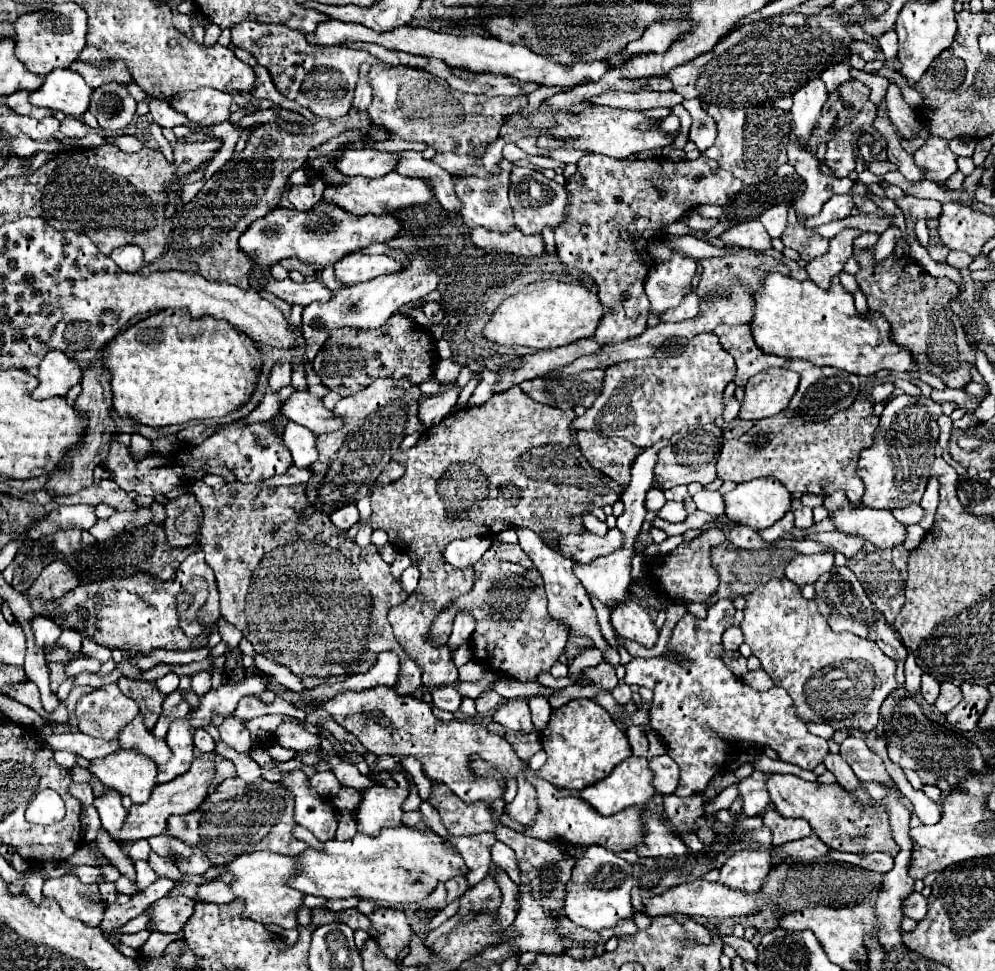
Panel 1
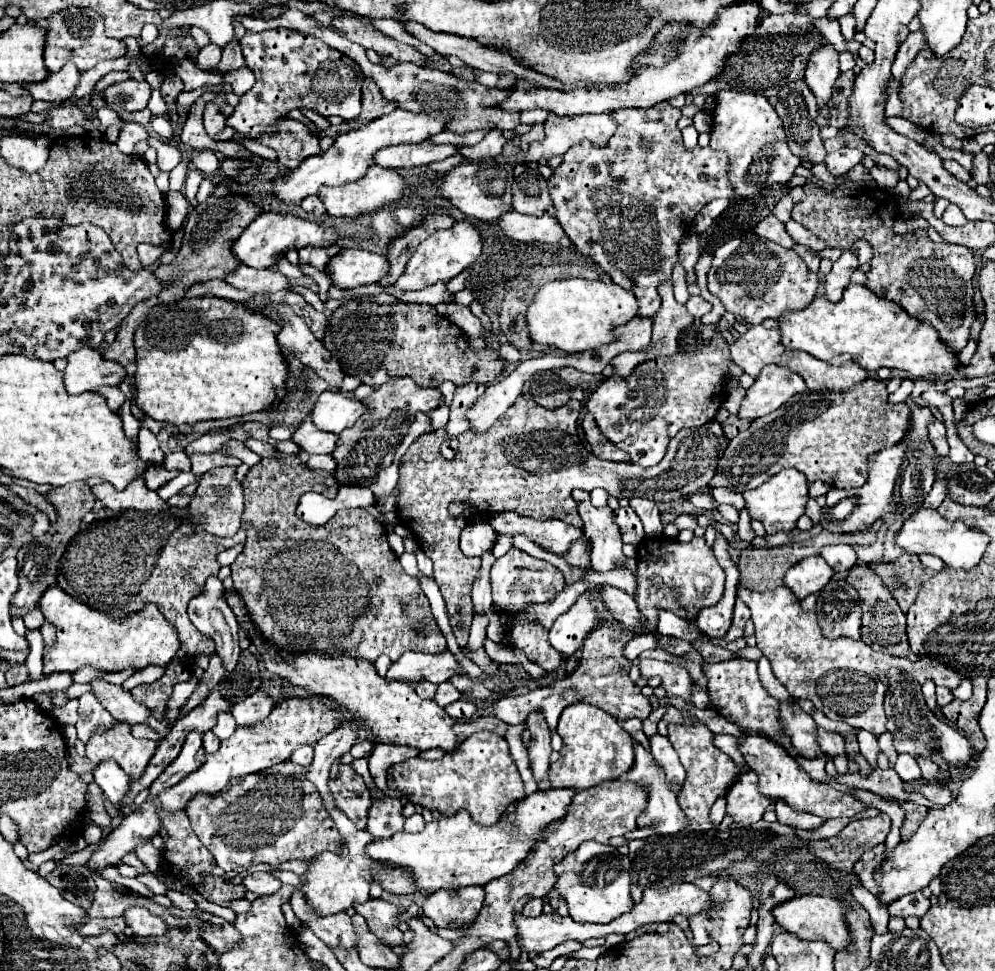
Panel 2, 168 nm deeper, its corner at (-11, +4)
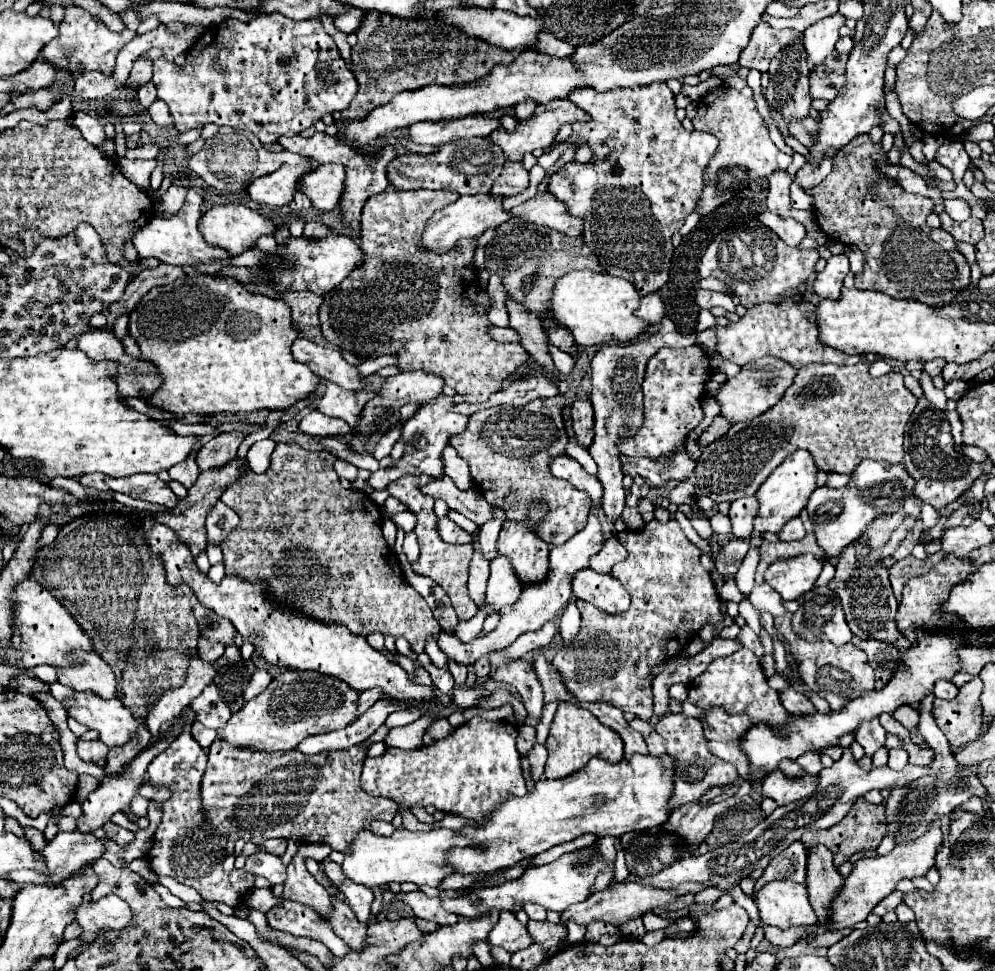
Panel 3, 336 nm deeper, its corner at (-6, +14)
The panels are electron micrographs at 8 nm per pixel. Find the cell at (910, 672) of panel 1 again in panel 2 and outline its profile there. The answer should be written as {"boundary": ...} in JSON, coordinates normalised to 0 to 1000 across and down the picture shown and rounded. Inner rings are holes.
{"boundary":[[[932,700],[928,704],[928,717],[930,717],[930,723],[934,729],[942,731],[942,723],[940,723],[940,702],[938,700]]]}

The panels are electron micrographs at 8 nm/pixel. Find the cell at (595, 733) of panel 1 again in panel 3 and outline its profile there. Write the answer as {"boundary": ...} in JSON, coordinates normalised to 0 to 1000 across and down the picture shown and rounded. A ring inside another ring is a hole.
{"boundary":[[[573,723],[561,725],[561,733],[549,762],[549,770],[551,770],[551,785],[547,795],[549,801],[569,801],[579,793],[585,793],[597,779],[609,785],[621,785],[625,783],[627,777],[625,760],[619,758],[615,750],[609,750],[591,731],[581,729],[579,725]]]}

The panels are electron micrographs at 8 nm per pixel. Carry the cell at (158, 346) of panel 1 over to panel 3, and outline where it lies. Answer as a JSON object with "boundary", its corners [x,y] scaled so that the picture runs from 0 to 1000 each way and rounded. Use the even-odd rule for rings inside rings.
{"boundary":[[[199,282],[195,286],[191,284],[183,284],[179,288],[175,288],[173,292],[167,295],[157,295],[153,297],[141,311],[139,315],[131,321],[131,334],[129,334],[129,342],[131,346],[139,352],[141,360],[143,360],[143,371],[151,371],[157,375],[157,379],[161,381],[161,385],[165,387],[165,395],[159,404],[155,404],[155,410],[149,408],[151,416],[157,420],[163,420],[167,424],[185,428],[185,426],[203,426],[203,428],[213,428],[213,426],[221,426],[221,424],[257,424],[257,422],[287,422],[291,420],[295,414],[310,410],[322,389],[318,385],[314,385],[314,381],[306,375],[295,373],[293,369],[293,354],[297,348],[302,348],[302,342],[297,340],[297,336],[293,334],[293,319],[291,315],[281,309],[281,307],[271,307],[259,301],[251,301],[247,299],[237,286],[219,286],[219,284],[209,284],[209,282]]]}

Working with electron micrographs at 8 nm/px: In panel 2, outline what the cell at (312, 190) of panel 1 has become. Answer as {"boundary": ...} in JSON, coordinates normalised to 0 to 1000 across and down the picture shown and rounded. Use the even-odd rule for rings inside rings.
{"boundary":[[[309,202],[309,204],[303,208],[303,214],[309,216],[309,218],[315,218],[315,220],[319,220],[319,222],[327,220],[327,212],[325,212],[325,208],[323,208],[321,202]]]}

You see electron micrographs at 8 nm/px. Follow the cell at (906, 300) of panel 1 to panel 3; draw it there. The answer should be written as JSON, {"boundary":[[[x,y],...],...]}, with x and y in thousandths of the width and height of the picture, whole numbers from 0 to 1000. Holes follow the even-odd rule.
{"boundary":[[[864,138],[836,163],[836,177],[830,181],[822,194],[814,194],[818,202],[818,218],[824,235],[834,247],[846,251],[860,251],[868,262],[868,276],[860,282],[860,297],[864,299],[884,299],[896,307],[917,307],[933,315],[951,315],[955,309],[975,292],[975,272],[963,260],[961,249],[947,235],[935,235],[931,231],[939,208],[925,200],[913,200],[903,187],[894,185],[890,179],[880,177],[880,167],[892,167],[892,159],[886,154],[886,146],[878,148],[872,138]]]}

